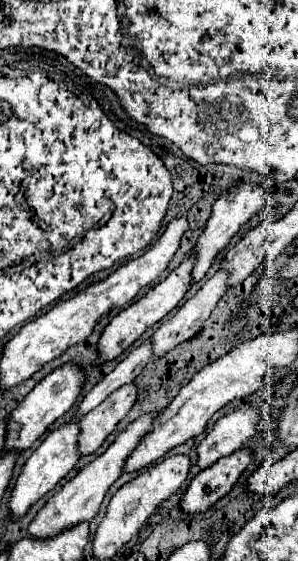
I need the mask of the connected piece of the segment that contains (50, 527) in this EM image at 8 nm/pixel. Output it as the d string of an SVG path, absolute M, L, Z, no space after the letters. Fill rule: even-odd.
M154 413L152 415L142 415L136 421L132 421L116 439L114 443L106 449L104 455L100 455L98 459L94 459L92 463L84 465L70 481L66 481L62 485L62 489L58 493L54 493L48 503L38 511L38 515L34 517L34 521L28 527L28 535L36 537L36 539L46 539L46 537L54 537L58 533L62 533L64 529L76 527L78 523L84 521L92 521L92 517L98 513L100 503L104 499L104 495L108 493L110 485L122 475L122 467L126 457L132 453L132 449L136 447L136 443L140 441L142 435L148 433L148 429L152 429L152 421L154 421Z

